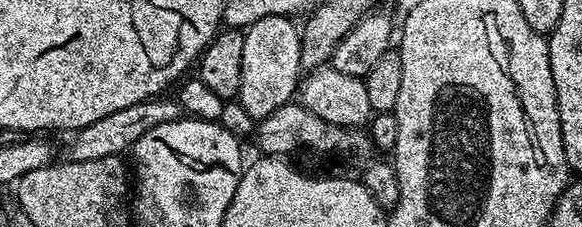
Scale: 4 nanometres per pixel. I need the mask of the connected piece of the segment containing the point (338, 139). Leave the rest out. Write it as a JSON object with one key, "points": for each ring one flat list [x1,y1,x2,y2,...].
{"points":[[294,100,276,108,276,112,272,112,272,116,263,118,257,123,257,138,258,146,262,149,261,153,266,156,290,156,286,154,294,154,298,149,311,150,314,154,330,154,335,150,338,154,350,153,356,161,365,163,367,160,373,159,376,154,374,141,365,129,328,124,324,120,320,120,320,116,308,112,306,106]]}

